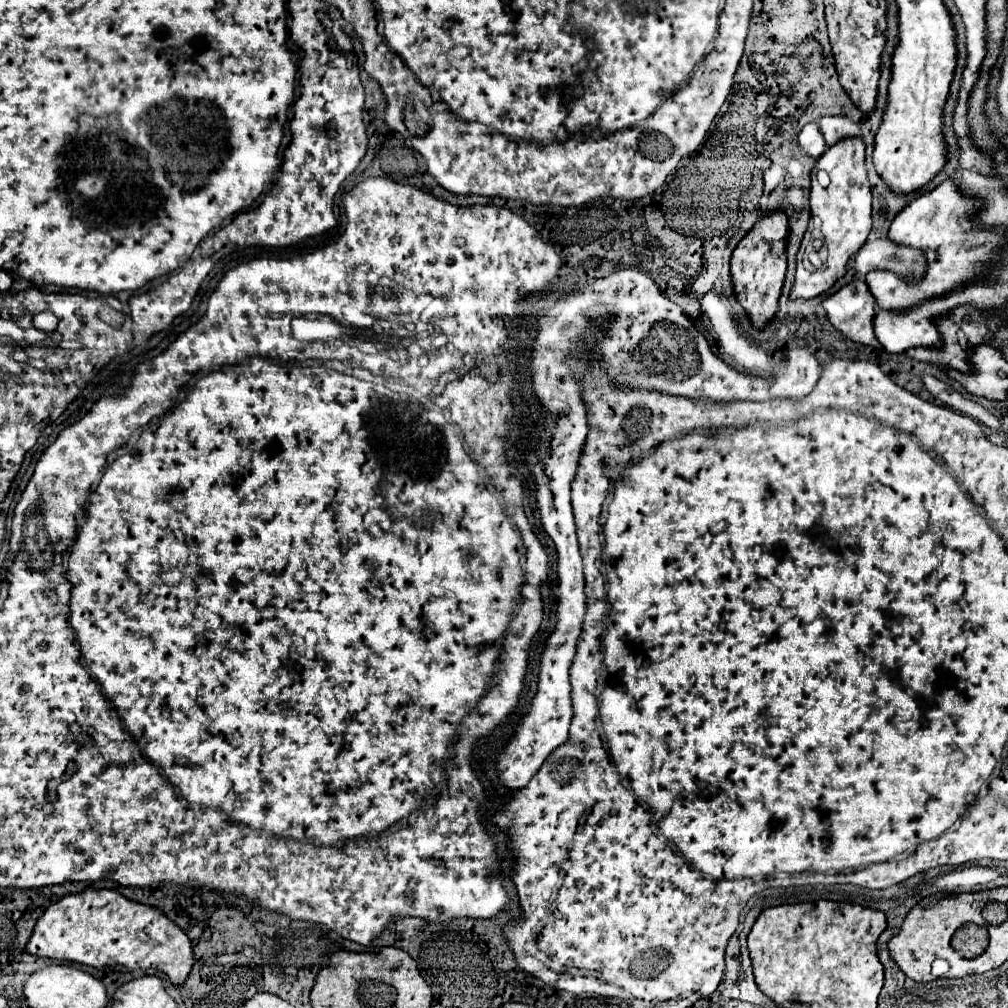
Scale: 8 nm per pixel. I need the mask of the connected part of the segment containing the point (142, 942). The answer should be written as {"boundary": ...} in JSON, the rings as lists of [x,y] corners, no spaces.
{"boundary":[[[85,889],[83,893],[65,895],[57,903],[45,909],[45,913],[37,919],[37,925],[33,929],[33,935],[25,947],[31,955],[37,957],[49,957],[59,961],[75,961],[89,967],[111,967],[119,971],[135,971],[135,969],[159,969],[163,971],[171,983],[179,985],[187,979],[191,967],[193,967],[193,945],[191,939],[185,935],[183,929],[179,929],[171,919],[167,919],[159,909],[129,901],[119,891],[111,889]]]}

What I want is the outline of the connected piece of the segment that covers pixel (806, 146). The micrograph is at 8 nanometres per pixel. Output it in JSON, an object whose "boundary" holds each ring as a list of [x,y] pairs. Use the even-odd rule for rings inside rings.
{"boundary":[[[809,123],[809,125],[805,125],[801,129],[801,133],[797,135],[797,143],[813,159],[821,157],[821,153],[825,153],[825,149],[827,149],[827,145],[825,145],[825,141],[821,137],[821,131],[817,129],[815,123]]]}

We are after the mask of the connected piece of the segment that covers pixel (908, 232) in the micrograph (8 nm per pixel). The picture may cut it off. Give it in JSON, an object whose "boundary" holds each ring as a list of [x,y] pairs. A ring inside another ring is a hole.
{"boundary":[[[951,179],[943,181],[929,193],[913,199],[891,223],[889,241],[919,249],[927,257],[927,271],[921,281],[903,281],[893,271],[877,269],[867,275],[867,285],[881,309],[911,309],[913,303],[943,295],[973,279],[981,279],[983,271],[997,259],[997,251],[1005,243],[1003,229],[981,227],[971,223],[971,215],[979,203],[973,203],[959,195]]]}

